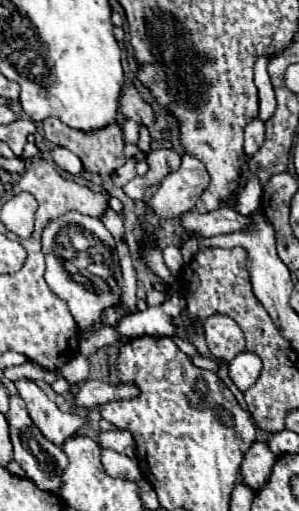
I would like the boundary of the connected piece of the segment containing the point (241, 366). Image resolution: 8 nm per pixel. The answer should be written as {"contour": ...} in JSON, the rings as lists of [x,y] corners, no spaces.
{"contour":[[[240,352],[230,364],[228,364],[230,378],[234,384],[244,392],[258,380],[262,372],[262,360],[254,352]]]}

